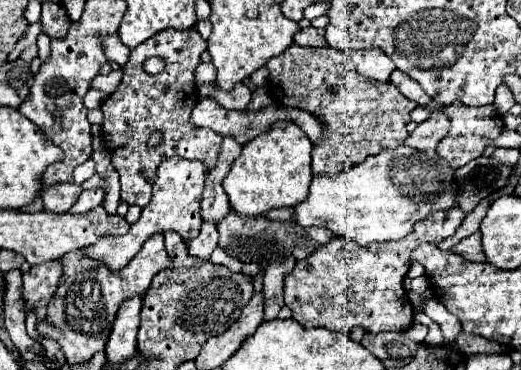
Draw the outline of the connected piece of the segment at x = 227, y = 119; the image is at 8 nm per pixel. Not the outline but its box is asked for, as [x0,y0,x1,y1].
[191,98,323,144]

